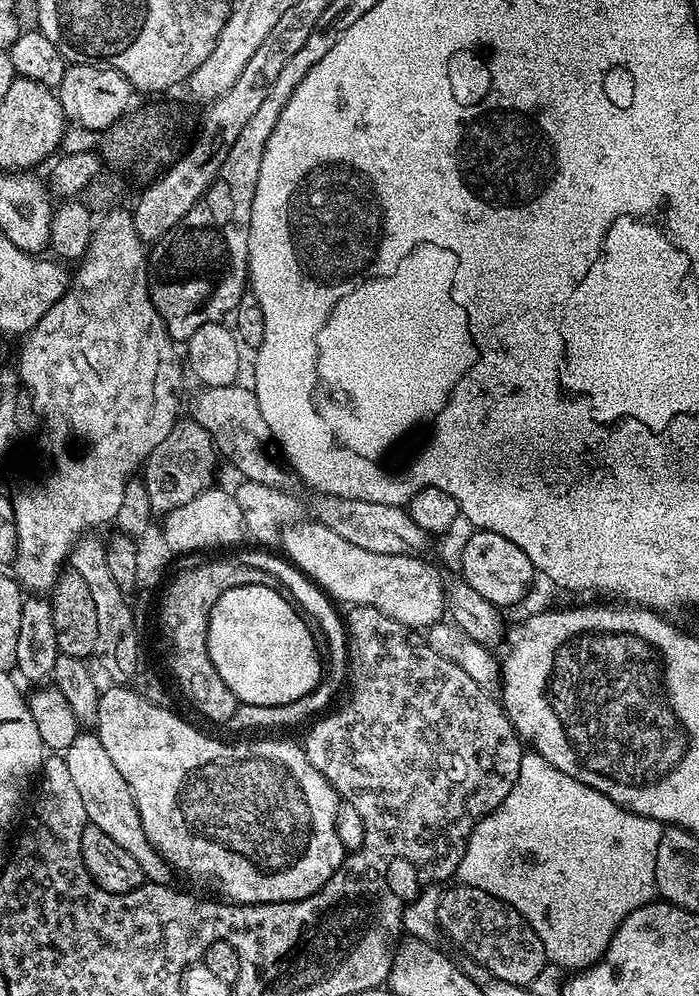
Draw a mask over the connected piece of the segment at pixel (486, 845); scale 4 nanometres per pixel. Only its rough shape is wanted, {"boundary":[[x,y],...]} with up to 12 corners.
{"boundary":[[528,750],[459,883],[549,961],[596,963],[657,895],[662,825]]}

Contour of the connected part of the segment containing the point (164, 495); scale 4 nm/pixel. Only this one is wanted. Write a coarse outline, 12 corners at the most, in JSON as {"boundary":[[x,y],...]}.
{"boundary":[[177,419],[142,469],[153,513],[213,487],[218,453]]}

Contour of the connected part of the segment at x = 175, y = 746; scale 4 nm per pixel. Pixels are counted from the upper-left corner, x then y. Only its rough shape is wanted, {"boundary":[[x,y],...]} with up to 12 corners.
{"boundary":[[128,686],[94,725],[173,869],[237,906],[341,871],[299,743],[223,744]]}

